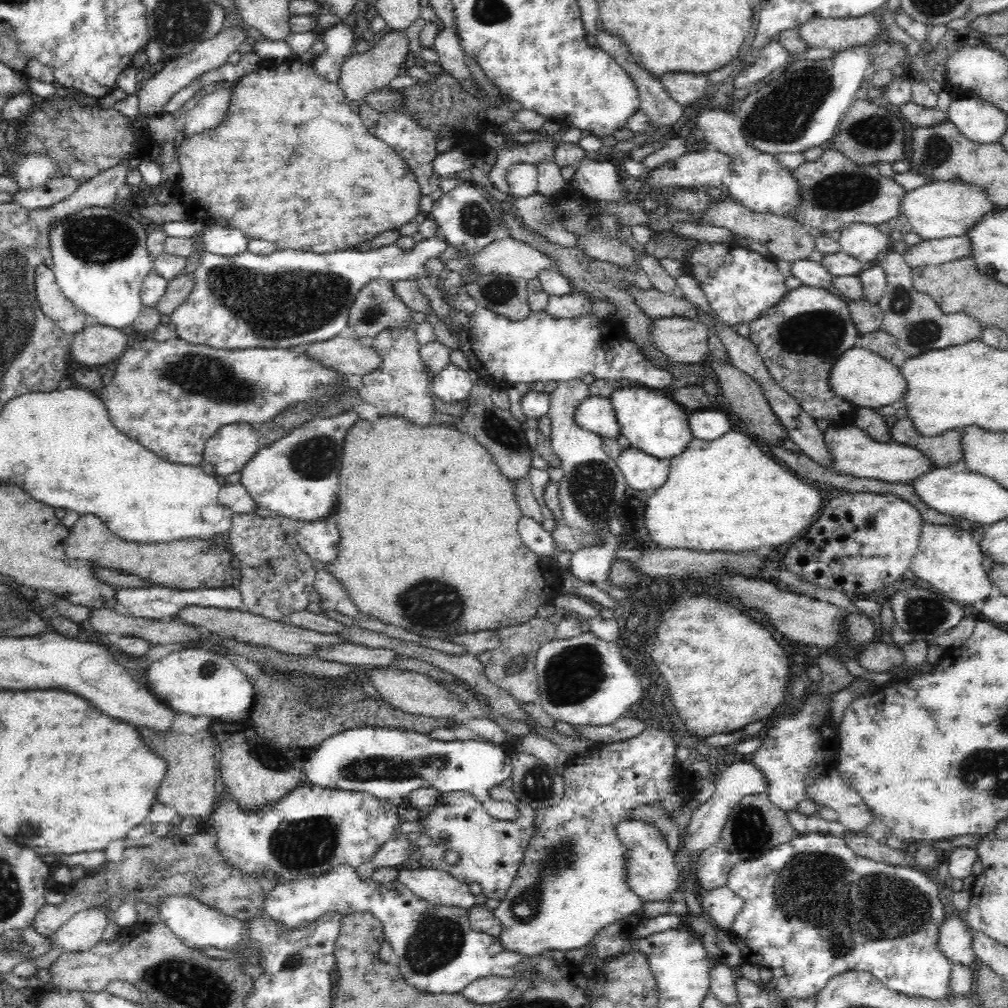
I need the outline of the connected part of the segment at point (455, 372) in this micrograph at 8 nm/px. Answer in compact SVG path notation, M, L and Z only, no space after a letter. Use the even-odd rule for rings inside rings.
M448 363L433 376L431 392L444 402L456 402L464 400L472 386L465 370Z

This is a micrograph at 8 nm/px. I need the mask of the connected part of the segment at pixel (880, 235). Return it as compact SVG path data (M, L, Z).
M854 223L840 230L839 245L852 258L867 264L890 247L893 234L886 234L874 225Z

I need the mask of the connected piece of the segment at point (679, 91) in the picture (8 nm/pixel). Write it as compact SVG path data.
M668 72L658 80L664 85L669 98L681 104L682 107L704 98L704 94L709 93L710 83L706 75Z

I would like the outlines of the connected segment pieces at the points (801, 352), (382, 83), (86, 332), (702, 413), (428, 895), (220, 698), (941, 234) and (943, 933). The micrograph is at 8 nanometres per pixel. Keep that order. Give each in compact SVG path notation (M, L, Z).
M800 285L786 292L784 298L774 307L763 311L749 324L748 339L754 343L768 373L782 390L796 399L800 408L814 419L827 418L830 424L853 424L854 405L848 403L829 388L829 372L843 352L859 343L856 342L857 328L850 319L846 300L830 293L827 289Z
M390 31L388 36L384 36L372 50L365 53L355 53L344 62L342 66L338 83L336 83L344 93L346 101L349 103L357 100L365 100L371 92L382 90L398 77L400 66L404 62L406 52L408 52L407 38L400 36L398 32Z
M88 323L80 332L72 335L68 355L70 360L81 367L96 366L96 364L102 366L116 360L127 348L127 335L123 329Z
M687 410L689 416L689 427L691 438L698 440L713 441L730 430L728 416L722 411L708 410Z
M419 865L400 867L397 880L432 906L460 907L469 911L476 905L476 895L466 883L437 868Z
M198 646L172 652L147 668L147 687L153 695L174 712L192 716L210 716L222 722L249 718L254 706L253 684L226 654Z
M938 181L905 191L901 207L903 215L910 222L911 230L922 240L932 240L962 236L972 230L978 220L992 210L992 201L978 185L963 181Z
M958 916L948 918L942 922L938 932L938 948L952 965L969 966L975 959L972 936L968 931L970 926L965 922Z

